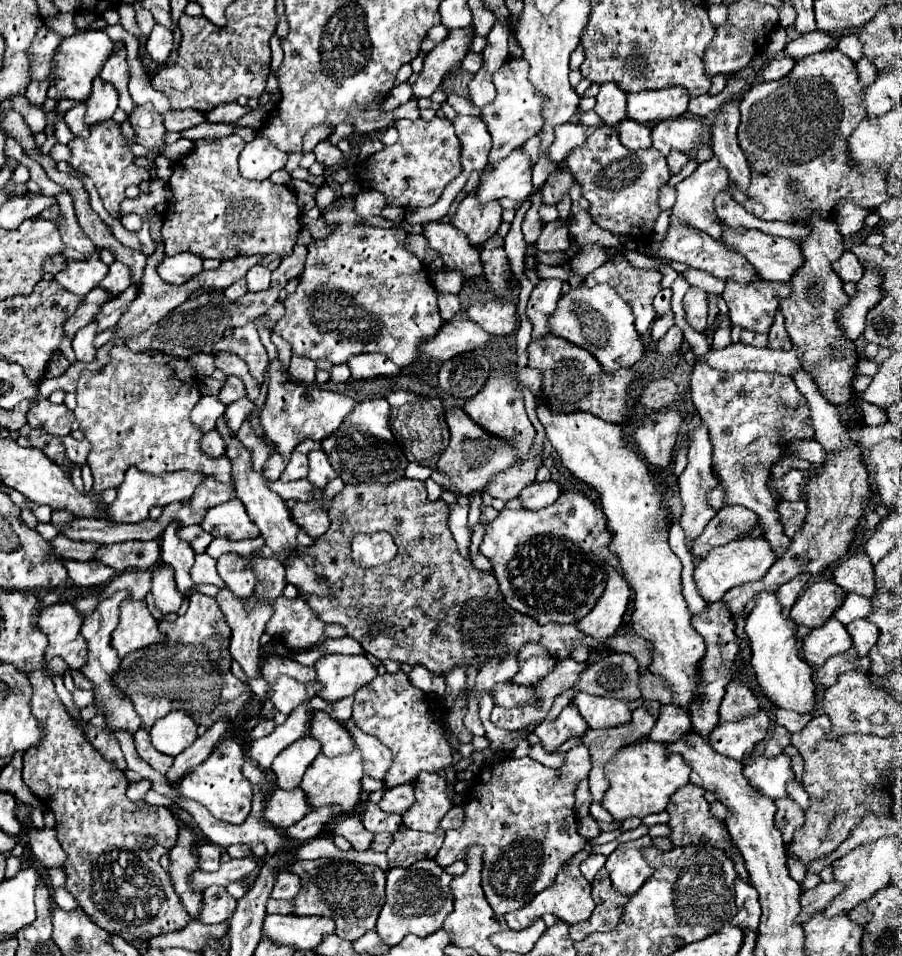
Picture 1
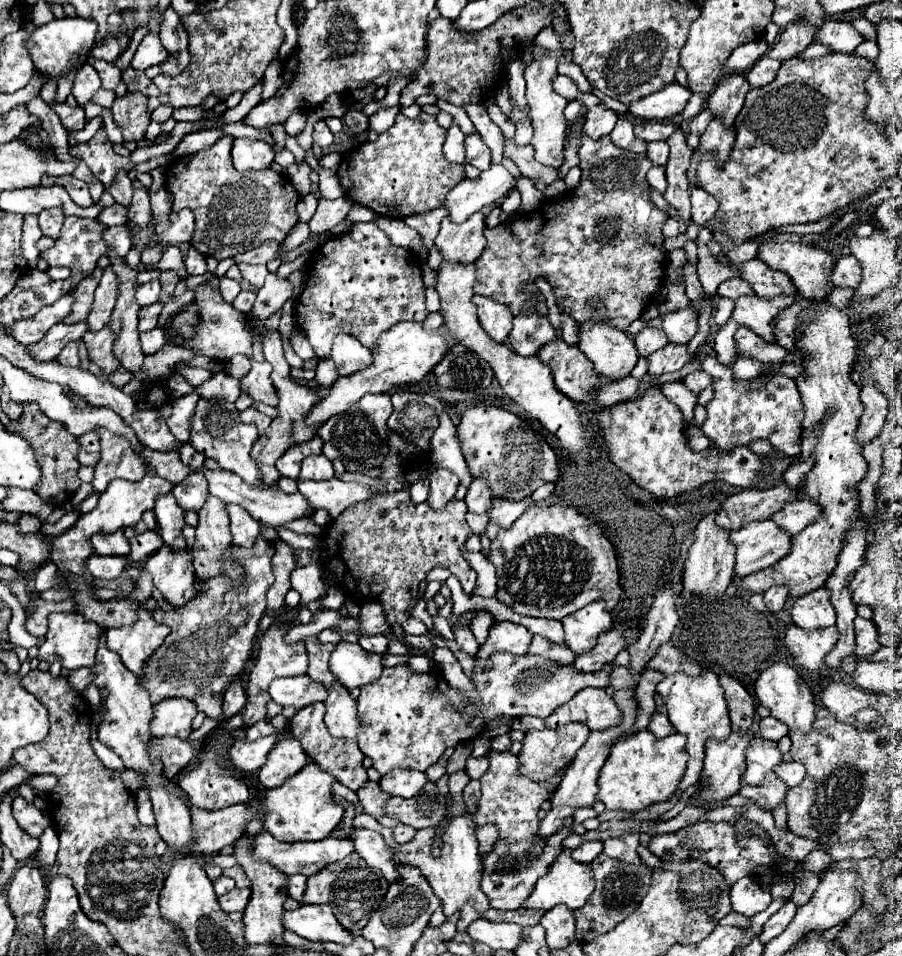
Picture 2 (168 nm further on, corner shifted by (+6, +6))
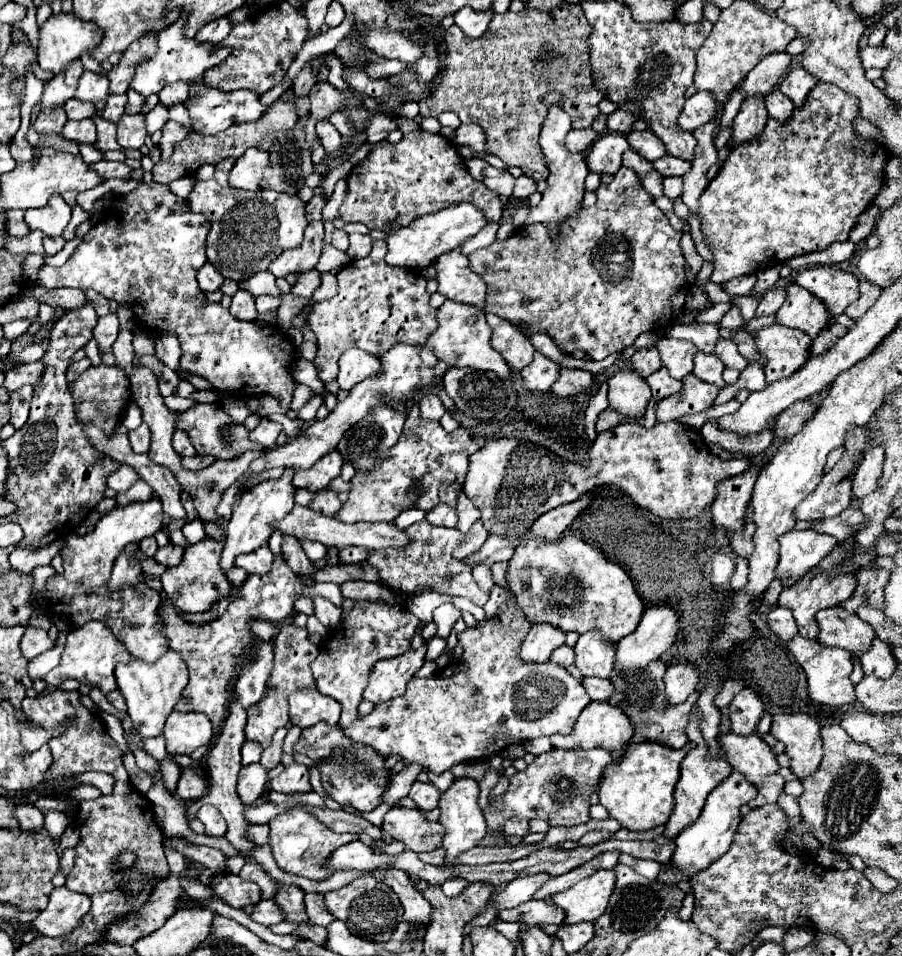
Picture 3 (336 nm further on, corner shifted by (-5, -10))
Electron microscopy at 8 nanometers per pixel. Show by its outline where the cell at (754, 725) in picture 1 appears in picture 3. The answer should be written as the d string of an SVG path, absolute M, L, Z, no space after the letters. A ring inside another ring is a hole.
M733 772L729 774L709 796L707 796L707 802L699 814L699 818L687 826L677 838L675 838L675 844L677 844L677 850L673 852L671 856L671 864L677 866L681 870L681 874L685 878L691 878L697 870L703 870L707 868L713 860L717 860L721 854L725 854L733 842L733 834L741 822L741 816L739 816L739 808L743 804L749 804L753 800L753 796L757 794L757 788L753 784L749 784L745 780L745 776L741 776L739 772Z

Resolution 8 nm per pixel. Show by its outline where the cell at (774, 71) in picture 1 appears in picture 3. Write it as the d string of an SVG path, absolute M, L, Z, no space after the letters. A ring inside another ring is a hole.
M775 88L773 92L769 92L765 96L765 106L767 106L769 116L775 120L785 120L791 114L791 110L795 108L793 102L789 98L785 98L779 88Z

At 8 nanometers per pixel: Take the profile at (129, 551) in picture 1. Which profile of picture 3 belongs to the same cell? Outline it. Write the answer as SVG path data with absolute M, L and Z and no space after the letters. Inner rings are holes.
M167 544L165 548L159 548L153 558L159 564L163 564L163 566L177 566L181 562L181 558L183 558L183 548L173 546L173 544Z

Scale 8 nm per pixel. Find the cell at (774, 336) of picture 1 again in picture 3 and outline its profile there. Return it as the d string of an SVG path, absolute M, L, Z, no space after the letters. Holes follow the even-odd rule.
M837 322L827 324L827 326L819 332L819 336L811 342L809 352L811 352L813 356L823 354L825 350L829 350L829 348L835 344L835 340L837 340L837 338L845 336L845 332L847 332L847 328L845 328L845 326L841 326L841 324L837 324Z

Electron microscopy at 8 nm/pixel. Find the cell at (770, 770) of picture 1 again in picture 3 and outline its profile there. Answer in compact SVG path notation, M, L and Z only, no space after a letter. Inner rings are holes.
M731 732L721 738L721 744L729 754L733 770L743 772L745 778L755 786L761 784L765 776L779 770L775 754L759 736L737 736Z

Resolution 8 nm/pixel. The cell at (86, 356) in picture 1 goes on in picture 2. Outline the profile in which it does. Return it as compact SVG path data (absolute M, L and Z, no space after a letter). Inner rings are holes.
M76 342L66 344L66 348L60 352L58 362L64 366L80 366L80 358L78 358L78 346Z

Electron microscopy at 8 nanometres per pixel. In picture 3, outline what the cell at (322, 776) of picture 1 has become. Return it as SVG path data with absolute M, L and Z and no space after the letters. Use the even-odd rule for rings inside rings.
M295 806L289 808L281 814L277 814L271 822L269 822L271 834L269 834L269 846L273 850L273 856L279 864L281 870L297 874L297 876L307 876L311 880L325 880L329 876L329 870L323 870L321 864L325 862L325 858L337 850L343 844L349 844L353 840L357 840L355 834L337 834L333 832L329 826L325 826L321 820L317 820L309 810Z

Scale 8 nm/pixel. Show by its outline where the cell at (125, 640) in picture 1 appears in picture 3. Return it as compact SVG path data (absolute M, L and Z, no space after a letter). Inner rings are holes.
M167 650L157 662L149 664L145 660L131 658L127 664L117 664L115 678L119 692L127 702L127 714L133 720L135 730L141 736L159 736L163 734L163 726L167 716L173 712L173 706L181 698L183 688L187 686L187 668L181 660L181 654L175 650Z

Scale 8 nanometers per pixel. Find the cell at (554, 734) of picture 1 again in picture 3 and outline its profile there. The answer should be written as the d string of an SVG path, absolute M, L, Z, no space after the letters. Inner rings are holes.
M603 748L591 750L549 750L545 754L535 756L535 760L527 766L527 770L517 772L511 778L511 786L501 798L501 808L505 812L497 812L497 806L487 806L487 836L479 842L479 846L505 846L501 840L493 840L491 832L501 830L501 822L517 816L517 818L541 818L551 826L575 826L589 820L589 792L597 784L605 766L611 762L611 752Z

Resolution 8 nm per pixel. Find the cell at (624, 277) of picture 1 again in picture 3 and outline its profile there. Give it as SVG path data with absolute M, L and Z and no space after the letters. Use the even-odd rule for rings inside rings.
M623 166L613 176L601 174L601 186L597 188L597 202L591 208L583 208L575 216L571 216L563 224L559 224L559 234L557 236L553 236L551 230L545 224L531 224L531 226L515 230L513 236L503 240L503 242L495 240L491 246L475 250L473 254L469 254L469 260L471 260L473 270L477 274L481 274L487 282L485 312L497 314L497 316L509 320L511 324L523 324L529 332L549 334L553 338L553 342L567 354L573 354L575 350L583 350L585 354L589 354L591 360L605 360L609 354L631 346L641 332L665 330L665 328L673 326L683 316L681 310L683 310L683 302L685 302L685 294L689 290L689 284L685 282L685 258L683 258L683 250L681 250L679 240L681 240L681 232L673 230L673 226L669 224L669 218L655 206L653 198L643 188L639 176L633 170Z

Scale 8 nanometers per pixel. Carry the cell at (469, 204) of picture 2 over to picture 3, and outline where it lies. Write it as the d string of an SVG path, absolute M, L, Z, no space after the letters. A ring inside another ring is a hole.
M451 204L435 214L427 214L407 228L397 228L395 232L387 234L387 264L397 264L405 268L425 268L437 260L443 252L451 252L459 248L467 238L475 236L487 224L483 212L473 204Z

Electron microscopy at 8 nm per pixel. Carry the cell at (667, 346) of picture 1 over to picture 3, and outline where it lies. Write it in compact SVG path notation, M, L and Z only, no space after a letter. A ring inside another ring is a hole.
M643 348L643 350L637 350L633 356L631 356L631 366L635 370L639 370L643 376L649 376L653 372L657 372L663 364L661 364L661 356L657 352L657 348Z

